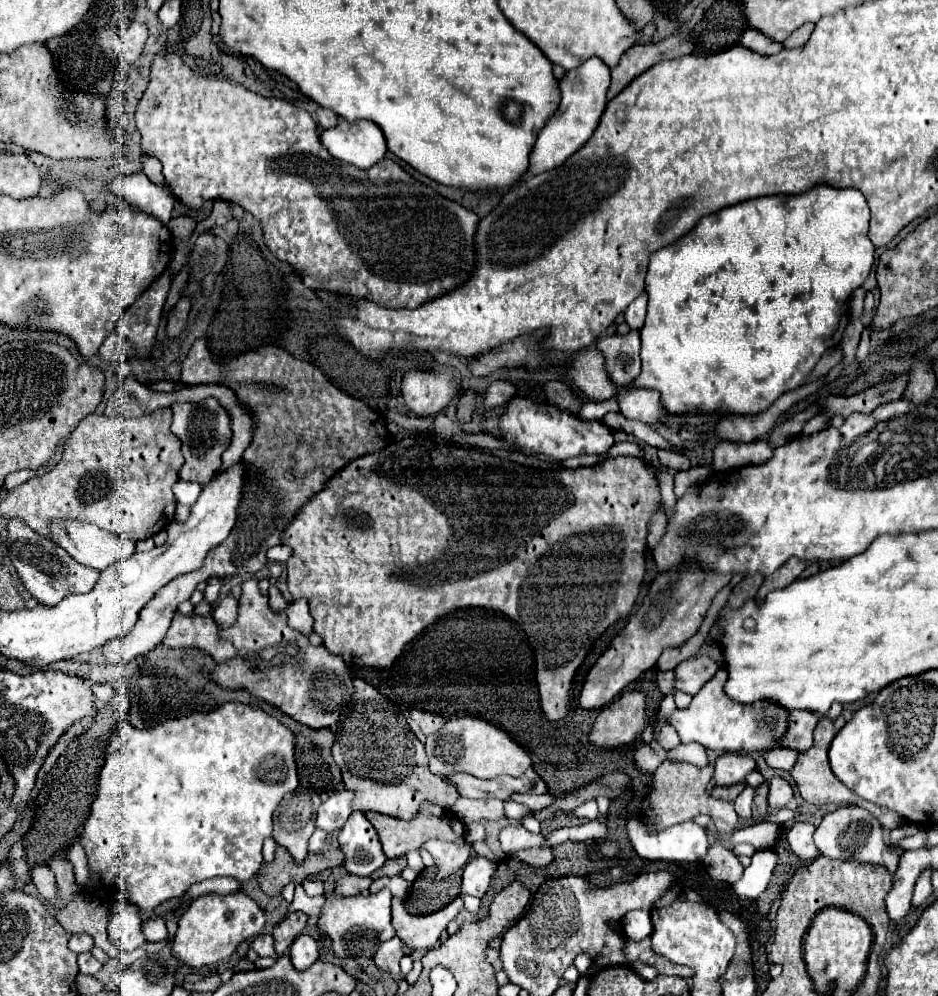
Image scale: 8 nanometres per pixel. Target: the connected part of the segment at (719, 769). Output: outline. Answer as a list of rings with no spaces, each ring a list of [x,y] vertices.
[[[724,754],[716,760],[714,768],[714,784],[730,786],[736,782],[744,782],[746,774],[756,768],[756,762],[750,754]]]

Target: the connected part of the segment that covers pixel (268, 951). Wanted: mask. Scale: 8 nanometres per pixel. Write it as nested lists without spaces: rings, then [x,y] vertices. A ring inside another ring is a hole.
[[[260,934],[252,940],[252,948],[258,952],[262,958],[278,958],[280,954],[274,952],[274,938],[272,934]]]

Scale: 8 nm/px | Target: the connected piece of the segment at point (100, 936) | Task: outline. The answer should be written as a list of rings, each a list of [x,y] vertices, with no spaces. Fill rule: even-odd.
[[[76,896],[70,906],[58,910],[58,922],[64,926],[66,932],[88,932],[94,938],[94,944],[102,948],[112,960],[120,956],[120,950],[108,940],[106,926],[108,926],[108,908],[98,900],[88,900],[86,896]]]

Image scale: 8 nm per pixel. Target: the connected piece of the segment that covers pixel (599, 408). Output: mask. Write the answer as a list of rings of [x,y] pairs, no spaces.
[[[614,398],[610,402],[590,402],[590,400],[586,400],[582,404],[582,408],[578,410],[578,418],[588,420],[588,422],[590,420],[602,420],[602,416],[606,412],[618,412],[618,404],[614,402]]]

